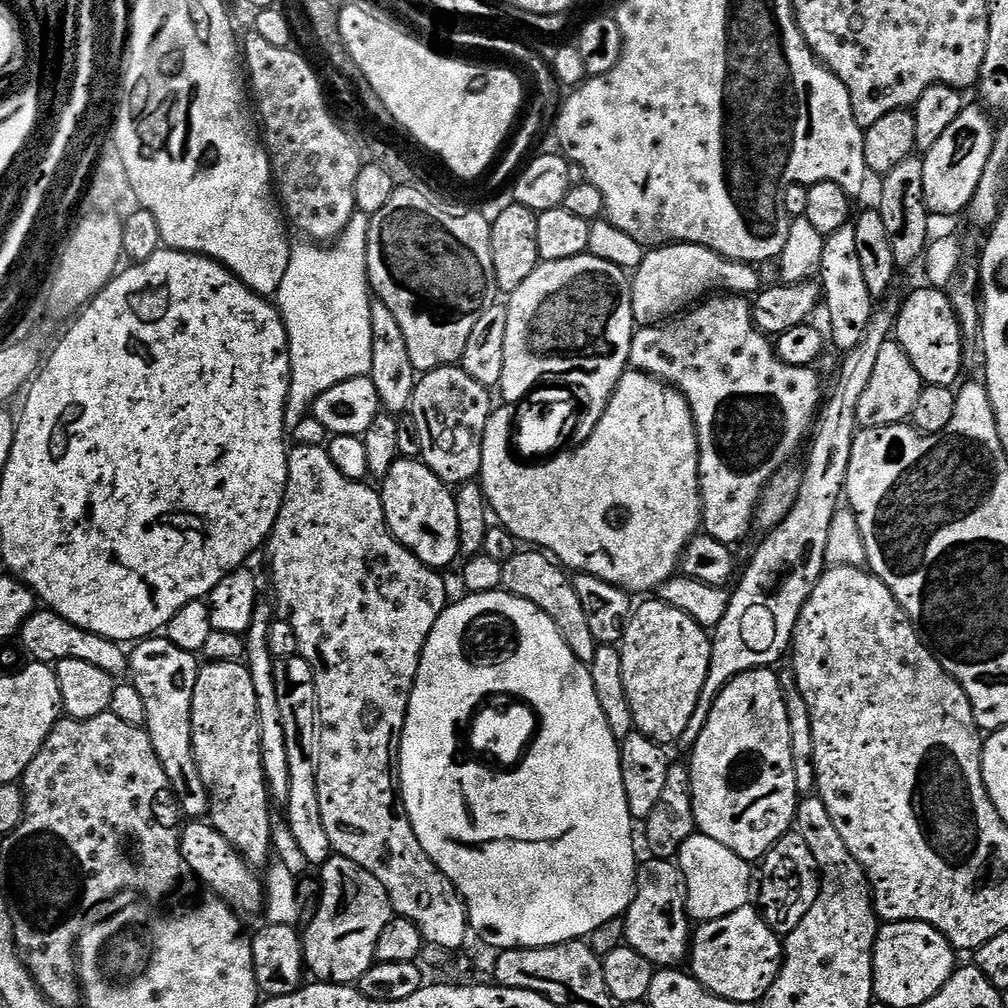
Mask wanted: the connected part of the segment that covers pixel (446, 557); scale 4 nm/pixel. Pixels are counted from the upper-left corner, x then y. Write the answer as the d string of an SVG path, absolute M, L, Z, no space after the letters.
M401 458L390 466L379 489L388 529L426 566L445 570L460 556L458 510L453 489L427 468L420 458Z

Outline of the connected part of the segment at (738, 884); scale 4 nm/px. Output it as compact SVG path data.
M697 834L684 843L678 857L678 867L688 891L688 915L693 921L717 920L734 910L749 907L748 895L754 892L754 868L734 850L722 846L714 838Z

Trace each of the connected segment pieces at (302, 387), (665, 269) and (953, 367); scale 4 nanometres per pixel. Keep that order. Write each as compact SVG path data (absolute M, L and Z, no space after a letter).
M356 211L350 218L346 230L335 240L297 243L292 249L290 266L282 286L276 291L274 303L288 331L288 353L292 359L292 385L288 391L288 409L284 411L284 422L294 429L309 415L315 400L324 391L347 379L367 376L372 371L372 313L373 293L368 283L368 231L370 216Z
M665 244L653 248L635 268L631 277L636 323L641 328L662 324L687 312L717 290L728 294L755 294L762 287L756 272L759 271L753 265L744 264L741 260L728 260L702 244Z
M931 286L923 287L910 293L905 298L904 305L899 305L894 339L902 346L902 350L906 350L910 362L914 362L914 370L918 370L925 385L952 386L961 379L960 367L964 364L966 341L960 332L958 318L948 301L947 291Z

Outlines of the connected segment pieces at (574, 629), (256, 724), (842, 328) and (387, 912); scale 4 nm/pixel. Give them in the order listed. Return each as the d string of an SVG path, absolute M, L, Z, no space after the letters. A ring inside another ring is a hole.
M517 550L514 558L506 562L502 570L502 588L512 596L529 600L538 610L542 610L558 626L566 646L586 665L592 665L598 647L594 630L590 630L588 612L578 598L573 577L567 576L544 552L524 552Z
M208 662L201 667L198 682L194 682L192 699L192 751L196 755L196 765L202 774L204 786L208 789L212 827L217 828L249 864L267 865L270 860L268 851L272 848L273 805L270 803L268 783L262 766L258 694L254 690L254 678L247 663Z
M849 222L824 237L822 266L818 273L822 304L825 309L828 307L828 324L832 327L830 340L831 343L833 340L840 350L853 348L858 346L858 342L862 342L862 334L866 334L866 326L870 326L870 318L874 311L874 301L862 272L862 261L858 258L855 229L855 223Z
M331 855L320 872L320 905L308 924L308 929L303 929L302 939L304 941L304 959L317 981L329 984L355 985L377 963L376 947L386 924L392 920L394 913L392 903L378 878L370 874L358 862L354 862L345 856Z

